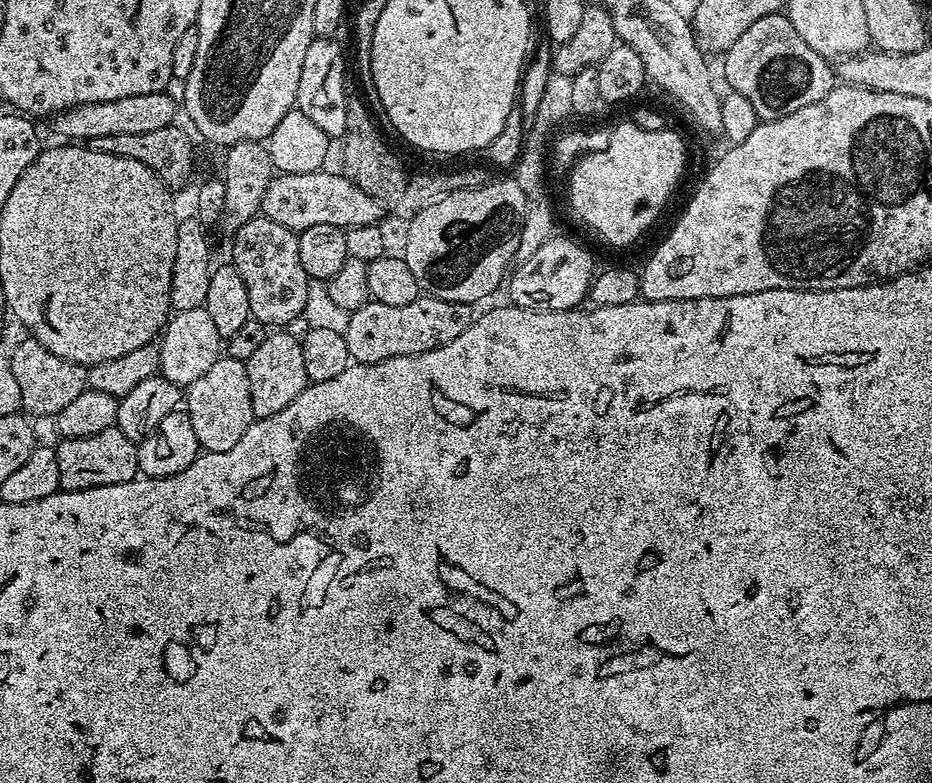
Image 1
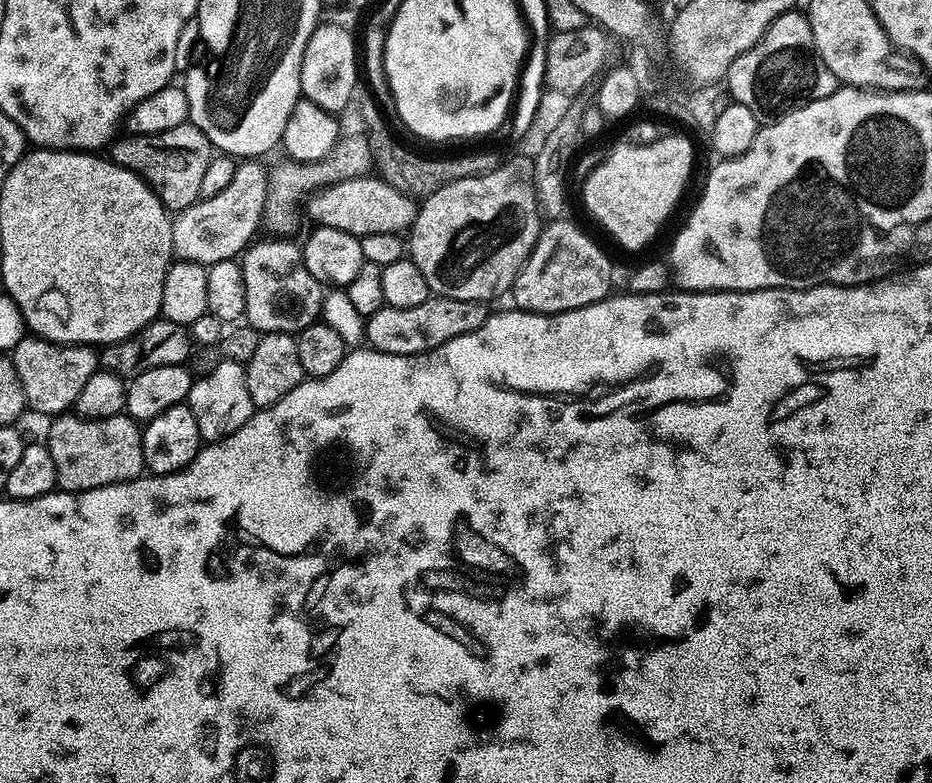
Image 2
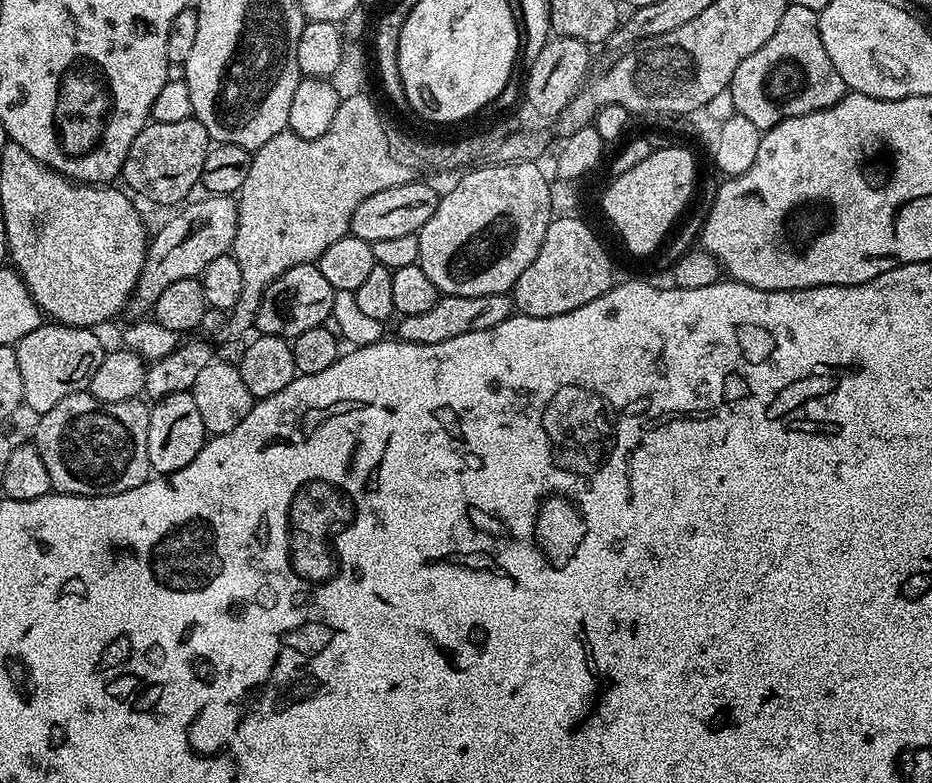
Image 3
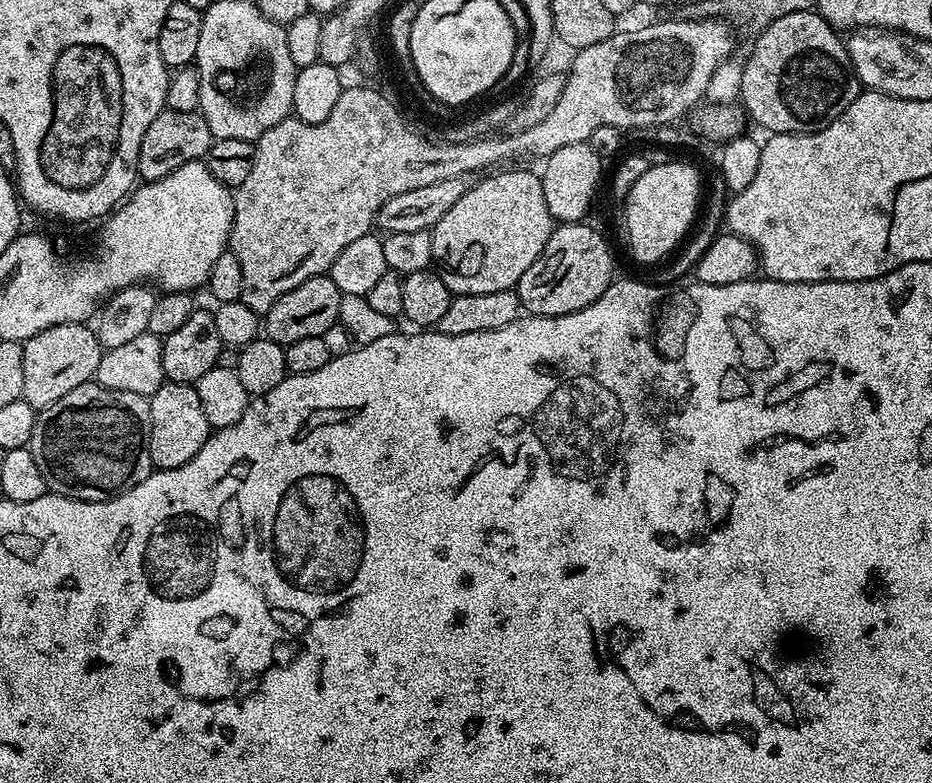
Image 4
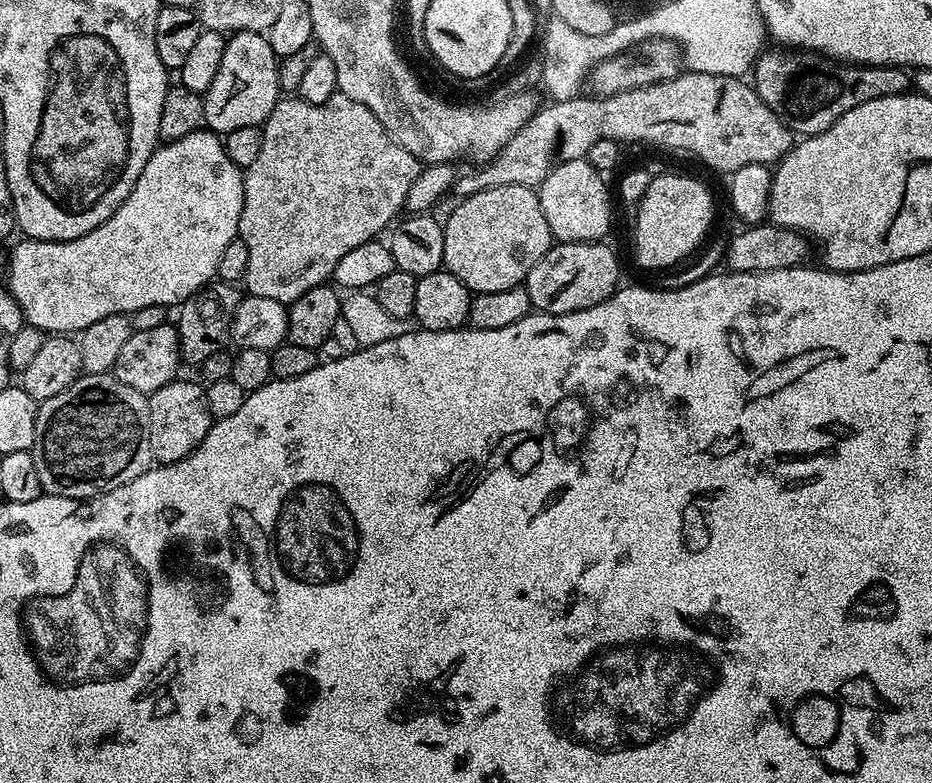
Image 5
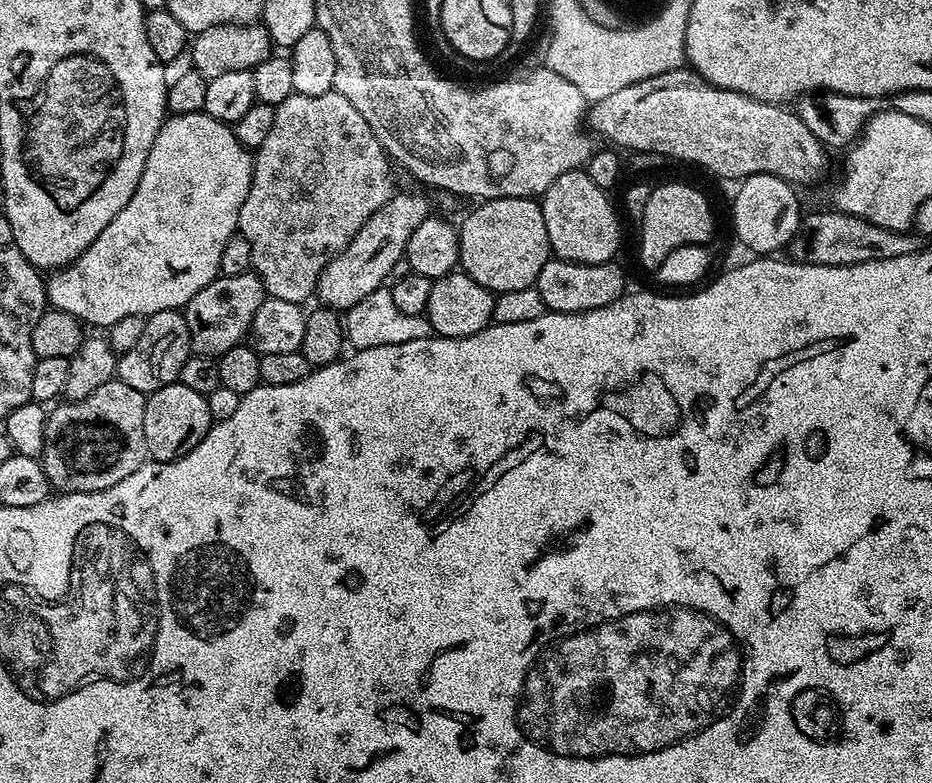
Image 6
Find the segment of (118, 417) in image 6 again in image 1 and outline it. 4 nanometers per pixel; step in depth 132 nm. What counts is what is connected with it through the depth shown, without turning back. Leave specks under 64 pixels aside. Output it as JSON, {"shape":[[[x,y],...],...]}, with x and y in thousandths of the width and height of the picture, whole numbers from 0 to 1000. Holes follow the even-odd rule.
{"shape":[[[127,545],[97,554],[97,559],[65,561],[59,568],[62,585],[62,610],[71,628],[87,628],[105,621],[122,621],[147,612],[150,603],[150,580],[147,563],[135,559]]]}

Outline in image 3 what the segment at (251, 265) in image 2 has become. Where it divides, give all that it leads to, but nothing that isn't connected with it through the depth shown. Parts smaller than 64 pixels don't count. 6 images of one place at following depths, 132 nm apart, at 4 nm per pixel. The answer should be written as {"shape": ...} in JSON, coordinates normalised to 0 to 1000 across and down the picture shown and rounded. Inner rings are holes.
{"shape":[[[338,336],[318,338],[284,370],[276,393],[274,423],[285,429],[303,429],[311,437],[320,427],[328,427],[328,421],[337,421],[355,410],[361,375]]]}

